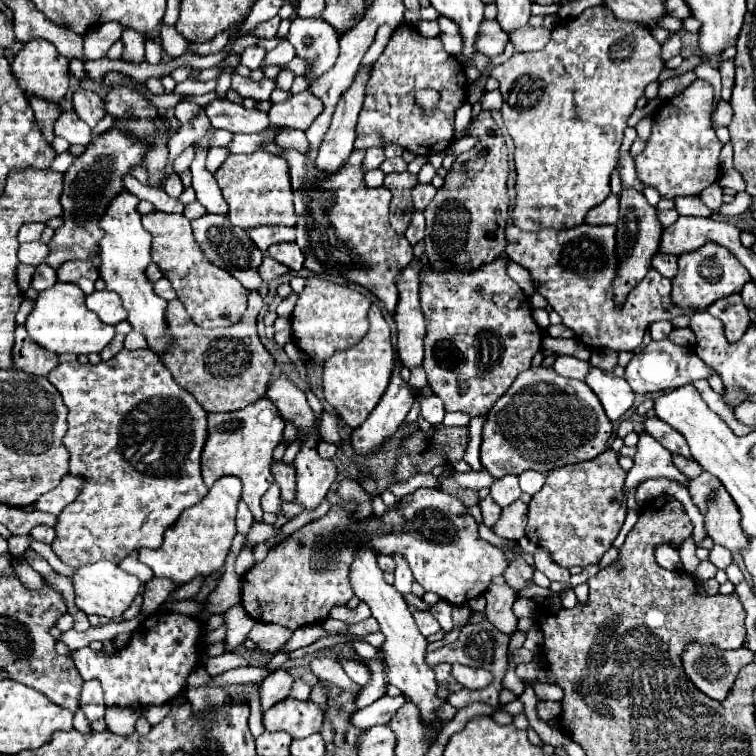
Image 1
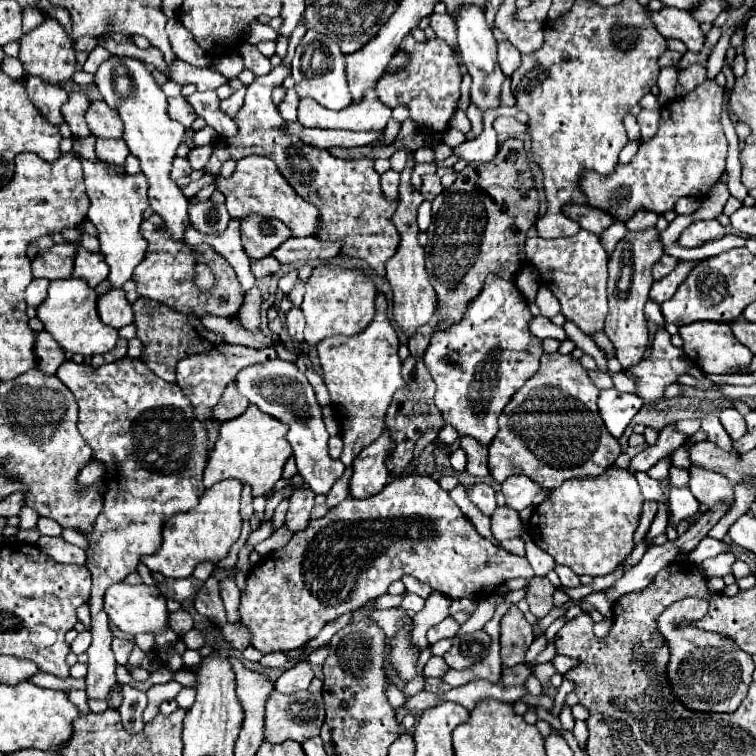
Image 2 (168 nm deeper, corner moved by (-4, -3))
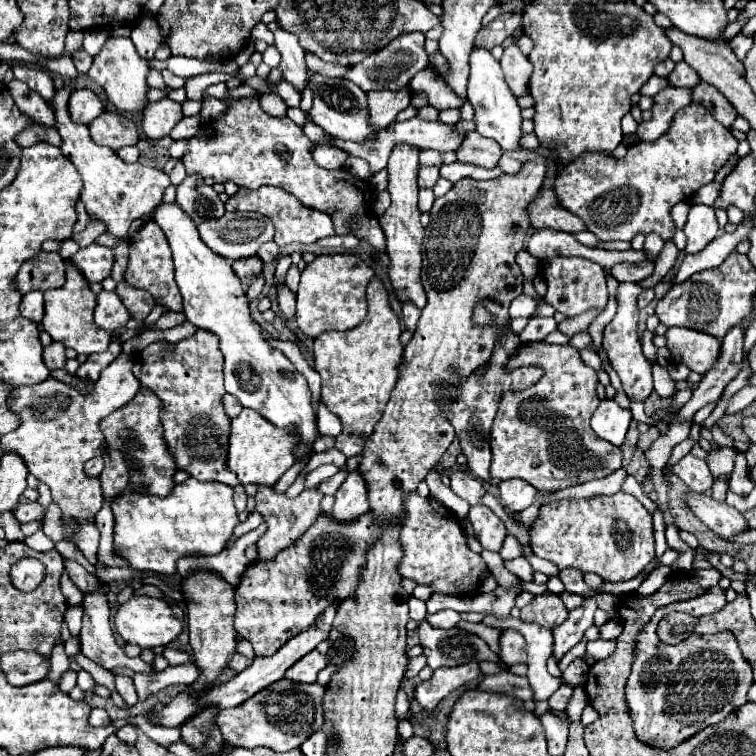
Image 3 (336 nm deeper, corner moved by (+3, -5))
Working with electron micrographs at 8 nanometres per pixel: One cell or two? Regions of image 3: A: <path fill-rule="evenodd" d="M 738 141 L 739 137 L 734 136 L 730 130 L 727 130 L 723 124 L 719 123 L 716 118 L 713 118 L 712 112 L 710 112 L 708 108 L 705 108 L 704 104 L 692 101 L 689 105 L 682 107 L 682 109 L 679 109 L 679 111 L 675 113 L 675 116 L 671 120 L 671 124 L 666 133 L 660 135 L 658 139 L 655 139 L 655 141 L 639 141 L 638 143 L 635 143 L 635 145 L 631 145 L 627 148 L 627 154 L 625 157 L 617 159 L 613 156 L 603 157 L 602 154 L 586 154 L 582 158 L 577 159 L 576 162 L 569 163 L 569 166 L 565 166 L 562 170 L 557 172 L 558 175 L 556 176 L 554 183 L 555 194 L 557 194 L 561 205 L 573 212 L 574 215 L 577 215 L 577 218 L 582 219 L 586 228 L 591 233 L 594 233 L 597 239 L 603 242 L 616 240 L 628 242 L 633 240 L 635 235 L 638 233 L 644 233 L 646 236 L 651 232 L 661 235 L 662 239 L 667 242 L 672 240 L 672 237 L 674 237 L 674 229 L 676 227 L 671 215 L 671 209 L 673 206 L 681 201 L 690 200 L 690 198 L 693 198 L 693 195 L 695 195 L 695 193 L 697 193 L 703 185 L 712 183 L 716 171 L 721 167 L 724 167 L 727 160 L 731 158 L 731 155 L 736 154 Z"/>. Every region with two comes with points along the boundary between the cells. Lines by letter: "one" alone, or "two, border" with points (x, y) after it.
A: one

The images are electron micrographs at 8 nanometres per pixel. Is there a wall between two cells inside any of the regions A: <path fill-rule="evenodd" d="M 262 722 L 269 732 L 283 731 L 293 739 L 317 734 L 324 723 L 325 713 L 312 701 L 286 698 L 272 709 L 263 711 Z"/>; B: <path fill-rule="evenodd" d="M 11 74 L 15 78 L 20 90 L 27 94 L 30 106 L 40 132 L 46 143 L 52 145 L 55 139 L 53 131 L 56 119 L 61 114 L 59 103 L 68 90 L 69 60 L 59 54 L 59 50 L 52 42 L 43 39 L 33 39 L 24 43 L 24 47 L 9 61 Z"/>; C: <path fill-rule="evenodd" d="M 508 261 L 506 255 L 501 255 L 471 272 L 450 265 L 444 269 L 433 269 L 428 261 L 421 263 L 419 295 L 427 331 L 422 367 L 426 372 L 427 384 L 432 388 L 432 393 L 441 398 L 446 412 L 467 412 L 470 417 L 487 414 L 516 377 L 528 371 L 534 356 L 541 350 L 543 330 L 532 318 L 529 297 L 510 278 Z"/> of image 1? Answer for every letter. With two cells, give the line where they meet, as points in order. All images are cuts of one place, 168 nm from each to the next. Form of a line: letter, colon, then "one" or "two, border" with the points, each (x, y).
A: one
B: two, border (29, 97), (35, 95), (58, 103)
C: one

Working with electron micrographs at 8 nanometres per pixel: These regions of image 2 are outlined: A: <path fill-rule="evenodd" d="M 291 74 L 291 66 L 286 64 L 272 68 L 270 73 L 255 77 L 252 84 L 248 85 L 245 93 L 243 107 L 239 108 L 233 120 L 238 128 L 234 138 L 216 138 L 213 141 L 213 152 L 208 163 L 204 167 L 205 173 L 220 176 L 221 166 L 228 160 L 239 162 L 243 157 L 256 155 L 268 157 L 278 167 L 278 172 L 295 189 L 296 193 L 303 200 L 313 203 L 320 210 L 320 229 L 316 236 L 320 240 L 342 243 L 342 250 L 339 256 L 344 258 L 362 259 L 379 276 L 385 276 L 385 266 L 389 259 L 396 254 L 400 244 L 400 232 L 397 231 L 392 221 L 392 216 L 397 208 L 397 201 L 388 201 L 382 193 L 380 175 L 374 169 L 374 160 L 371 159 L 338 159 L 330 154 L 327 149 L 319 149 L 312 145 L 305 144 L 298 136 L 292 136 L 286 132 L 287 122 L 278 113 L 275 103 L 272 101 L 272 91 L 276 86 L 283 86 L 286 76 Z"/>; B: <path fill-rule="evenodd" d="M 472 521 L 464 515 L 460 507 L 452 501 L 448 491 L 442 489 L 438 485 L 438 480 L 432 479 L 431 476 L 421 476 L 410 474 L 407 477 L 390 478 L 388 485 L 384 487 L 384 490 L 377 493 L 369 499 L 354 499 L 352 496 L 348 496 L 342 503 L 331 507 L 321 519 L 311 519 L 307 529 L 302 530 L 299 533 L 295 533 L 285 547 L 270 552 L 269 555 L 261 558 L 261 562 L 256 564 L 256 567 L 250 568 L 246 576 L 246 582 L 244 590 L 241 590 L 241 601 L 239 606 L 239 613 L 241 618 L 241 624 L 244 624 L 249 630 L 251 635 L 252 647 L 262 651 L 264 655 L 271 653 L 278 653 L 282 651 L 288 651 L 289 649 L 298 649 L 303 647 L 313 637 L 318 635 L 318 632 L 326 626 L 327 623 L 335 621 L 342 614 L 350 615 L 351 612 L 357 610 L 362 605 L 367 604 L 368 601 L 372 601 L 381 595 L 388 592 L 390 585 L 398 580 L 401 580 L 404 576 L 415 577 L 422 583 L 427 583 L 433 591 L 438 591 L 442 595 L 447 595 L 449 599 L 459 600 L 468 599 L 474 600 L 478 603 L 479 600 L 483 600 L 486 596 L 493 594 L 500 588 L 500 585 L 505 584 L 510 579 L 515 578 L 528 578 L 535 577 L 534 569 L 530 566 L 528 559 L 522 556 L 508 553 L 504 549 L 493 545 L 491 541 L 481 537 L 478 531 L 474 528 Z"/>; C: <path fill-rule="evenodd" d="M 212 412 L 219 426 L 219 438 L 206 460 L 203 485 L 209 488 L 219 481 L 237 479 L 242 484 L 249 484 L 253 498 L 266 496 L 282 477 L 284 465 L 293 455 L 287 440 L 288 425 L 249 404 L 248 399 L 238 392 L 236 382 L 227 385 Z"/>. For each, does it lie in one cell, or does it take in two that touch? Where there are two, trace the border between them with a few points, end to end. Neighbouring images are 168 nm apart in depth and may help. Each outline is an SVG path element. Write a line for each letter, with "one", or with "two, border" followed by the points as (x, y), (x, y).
A: one
B: one
C: two, border (249, 404), (237, 416), (218, 424)

